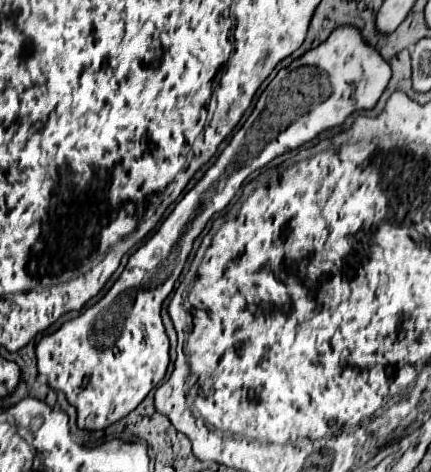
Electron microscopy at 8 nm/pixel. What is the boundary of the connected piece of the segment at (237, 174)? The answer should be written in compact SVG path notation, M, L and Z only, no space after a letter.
M354 26L336 28L330 38L318 48L306 52L302 58L292 62L290 68L278 72L268 88L258 98L252 114L242 124L242 128L232 136L230 144L222 150L218 160L208 168L204 178L174 206L170 216L160 224L156 234L148 238L128 260L124 272L114 282L114 286L106 292L106 296L88 308L82 316L68 320L54 334L44 336L36 346L38 374L46 378L48 386L64 392L66 400L78 410L78 428L82 430L104 430L106 426L118 422L126 414L130 414L146 394L164 378L166 368L170 364L168 356L168 336L164 332L164 324L160 318L160 308L166 296L174 290L178 276L186 264L186 258L192 250L194 240L206 228L214 214L222 212L234 194L240 190L244 180L270 164L276 156L282 156L290 150L300 148L302 144L314 140L320 132L338 128L344 120L358 110L372 110L386 90L390 82L390 64L364 40L360 40L360 32Z

